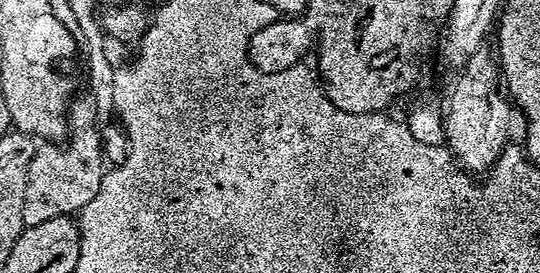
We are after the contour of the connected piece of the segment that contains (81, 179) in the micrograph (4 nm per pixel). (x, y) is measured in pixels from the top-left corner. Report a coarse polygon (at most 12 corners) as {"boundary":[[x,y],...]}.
{"boundary":[[92,97],[33,152],[26,228],[80,212],[105,174]]}

